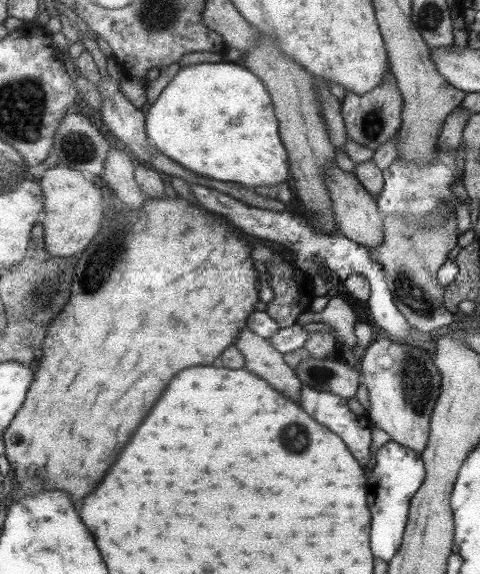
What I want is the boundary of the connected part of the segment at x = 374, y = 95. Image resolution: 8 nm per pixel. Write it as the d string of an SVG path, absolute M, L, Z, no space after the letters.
M388 69L388 73L384 75L384 82L370 93L356 95L354 91L346 91L341 103L341 111L348 131L348 140L375 152L388 142L388 139L392 139L403 125L403 109L403 95L399 91L398 80L391 69Z

